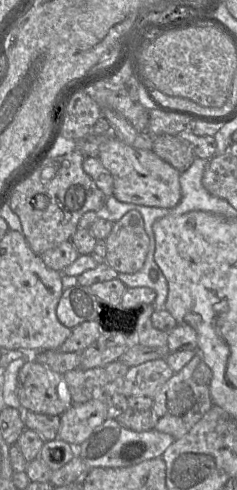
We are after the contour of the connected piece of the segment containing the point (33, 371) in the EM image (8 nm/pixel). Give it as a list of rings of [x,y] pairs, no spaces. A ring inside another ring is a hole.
[[[31,355],[18,373],[16,392],[23,411],[60,416],[73,404],[64,375],[36,362]]]

